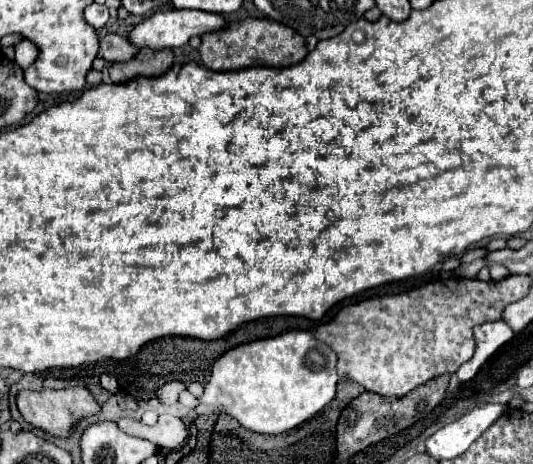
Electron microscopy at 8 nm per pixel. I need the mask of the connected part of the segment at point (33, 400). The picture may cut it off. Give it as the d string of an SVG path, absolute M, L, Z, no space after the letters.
M71 386L71 388L63 388L63 390L55 390L55 388L21 390L17 394L17 408L29 424L45 430L47 434L61 436L61 438L67 438L71 434L71 426L79 418L99 412L97 400L93 398L93 394L85 386Z

